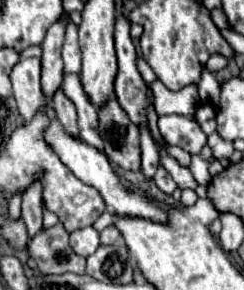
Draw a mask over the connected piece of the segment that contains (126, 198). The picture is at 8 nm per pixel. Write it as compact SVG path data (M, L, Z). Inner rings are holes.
M47 107L47 115L49 115L49 119L51 119L49 129L45 131L47 143L51 143L51 147L53 147L53 149L57 151L57 155L59 155L59 159L61 159L83 183L95 187L95 189L101 193L101 197L103 197L105 203L107 203L107 211L109 211L111 215L143 217L143 219L155 219L155 221L159 221L159 223L167 221L165 211L161 211L157 205L153 205L147 197L143 197L139 191L129 193L129 191L125 189L123 179L121 179L117 173L113 173L113 169L111 169L107 157L105 157L99 149L95 149L95 147L91 147L91 145L87 145L87 143L83 143L83 141L77 141L77 139L73 139L73 137L69 137L69 135L63 131L63 127L61 127L61 123L57 121L57 115L55 115L55 111L53 111L51 107Z

